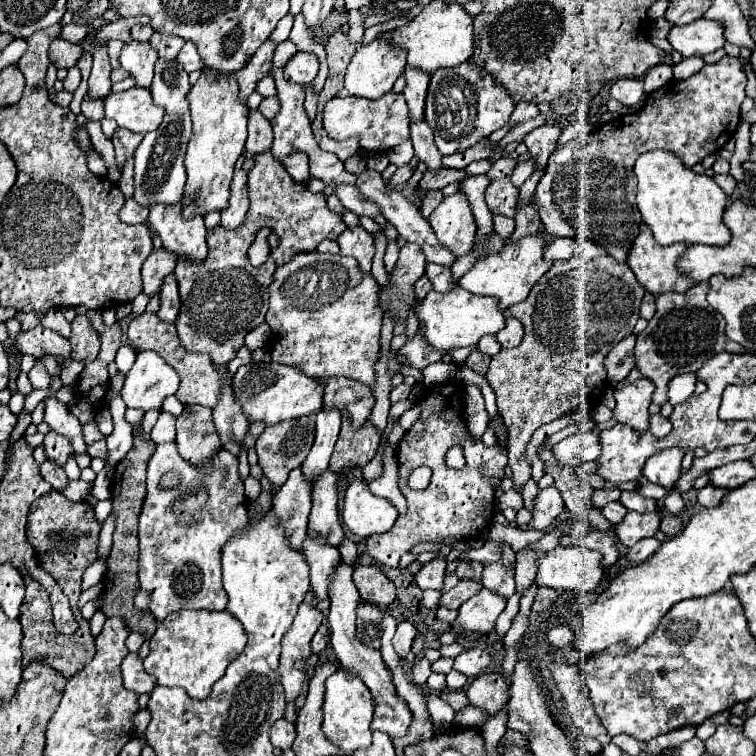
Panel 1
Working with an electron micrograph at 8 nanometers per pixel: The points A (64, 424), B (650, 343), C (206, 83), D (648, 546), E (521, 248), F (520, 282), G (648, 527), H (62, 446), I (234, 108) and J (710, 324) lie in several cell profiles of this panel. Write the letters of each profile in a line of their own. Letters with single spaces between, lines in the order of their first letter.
A
B J
C I
D
E F
G
H

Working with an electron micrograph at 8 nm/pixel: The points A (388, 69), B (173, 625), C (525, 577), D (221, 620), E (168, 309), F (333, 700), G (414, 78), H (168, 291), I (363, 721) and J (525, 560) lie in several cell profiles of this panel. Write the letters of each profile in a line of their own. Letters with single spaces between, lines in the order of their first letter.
A
B D
C J
E H
F I
G

